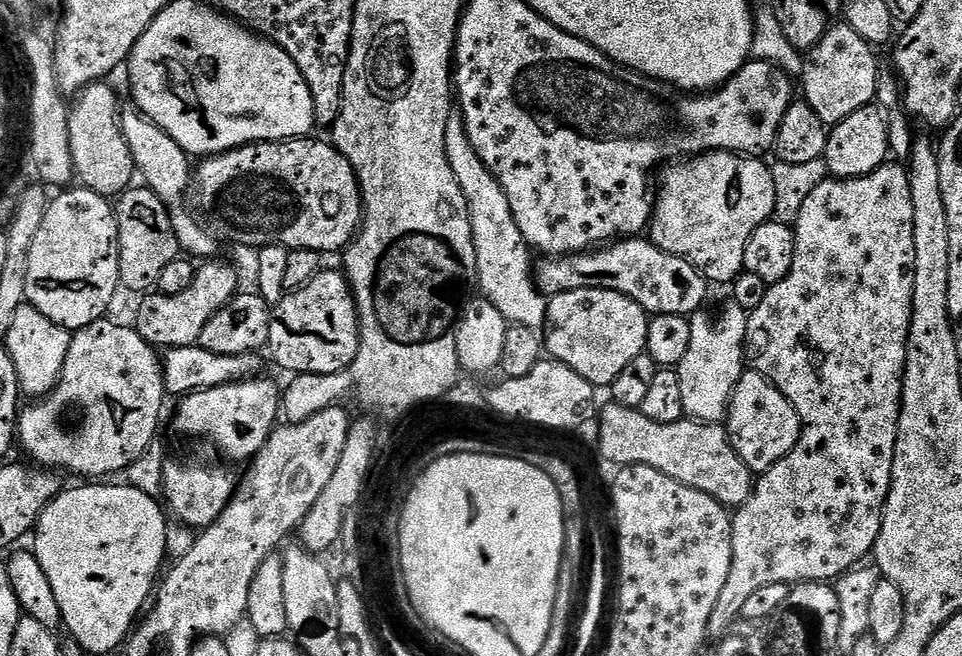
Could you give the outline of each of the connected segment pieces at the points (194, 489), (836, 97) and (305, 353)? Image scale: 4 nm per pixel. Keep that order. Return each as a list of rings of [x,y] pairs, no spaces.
[[[172,458],[164,461],[162,496],[166,501],[167,511],[173,517],[176,515],[181,525],[193,530],[209,528],[222,514],[222,510],[226,510],[228,501],[232,499],[237,487],[238,476],[220,464],[203,464],[200,460],[172,460]]]
[[[843,22],[833,23],[820,41],[807,49],[804,56],[804,69],[798,77],[798,88],[802,99],[812,107],[814,114],[829,126],[840,124],[854,110],[869,107],[876,98],[876,56],[873,45],[868,44],[850,26]]]
[[[322,270],[306,286],[297,292],[285,294],[272,308],[272,325],[267,351],[272,352],[276,364],[291,374],[309,376],[329,376],[349,368],[360,349],[360,320],[356,316],[356,300],[352,297],[352,287],[343,271]]]

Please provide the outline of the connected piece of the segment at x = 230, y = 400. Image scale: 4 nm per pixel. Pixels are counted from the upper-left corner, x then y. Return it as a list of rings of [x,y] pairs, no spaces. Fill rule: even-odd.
[[[257,378],[191,392],[176,408],[176,428],[184,436],[201,436],[217,444],[232,460],[251,461],[266,446],[282,416],[282,388],[272,380]]]

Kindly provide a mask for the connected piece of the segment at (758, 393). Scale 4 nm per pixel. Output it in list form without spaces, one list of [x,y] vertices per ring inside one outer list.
[[[751,370],[742,373],[732,392],[726,427],[728,441],[753,474],[770,470],[800,441],[800,419],[794,406],[790,406],[788,399],[767,378]]]

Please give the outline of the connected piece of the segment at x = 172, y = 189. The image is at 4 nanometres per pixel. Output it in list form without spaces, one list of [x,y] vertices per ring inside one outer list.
[[[128,114],[121,115],[120,129],[126,138],[126,146],[130,146],[130,154],[136,163],[139,179],[144,179],[141,181],[166,205],[168,211],[172,213],[174,234],[178,238],[181,249],[183,249],[185,253],[193,252],[193,254],[188,253],[193,257],[215,257],[217,255],[216,247],[218,247],[216,237],[208,231],[207,227],[205,227],[195,215],[192,217],[191,214],[184,209],[184,196],[186,200],[194,175],[194,168],[190,163],[188,153],[184,152],[182,146],[178,146],[178,142],[174,142],[174,138],[170,138],[170,134],[163,132],[154,121],[148,119],[148,117],[143,114],[135,115],[136,116],[128,116]]]

